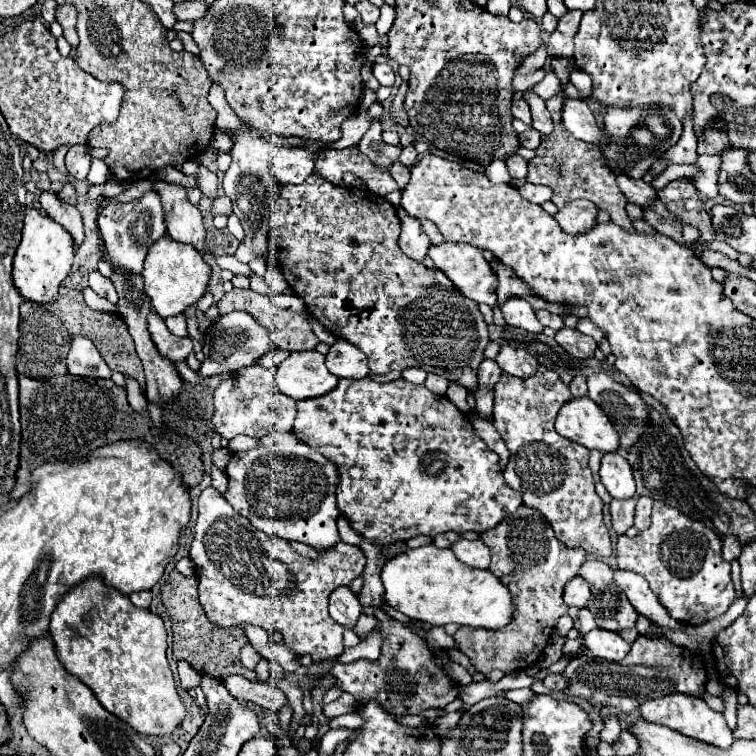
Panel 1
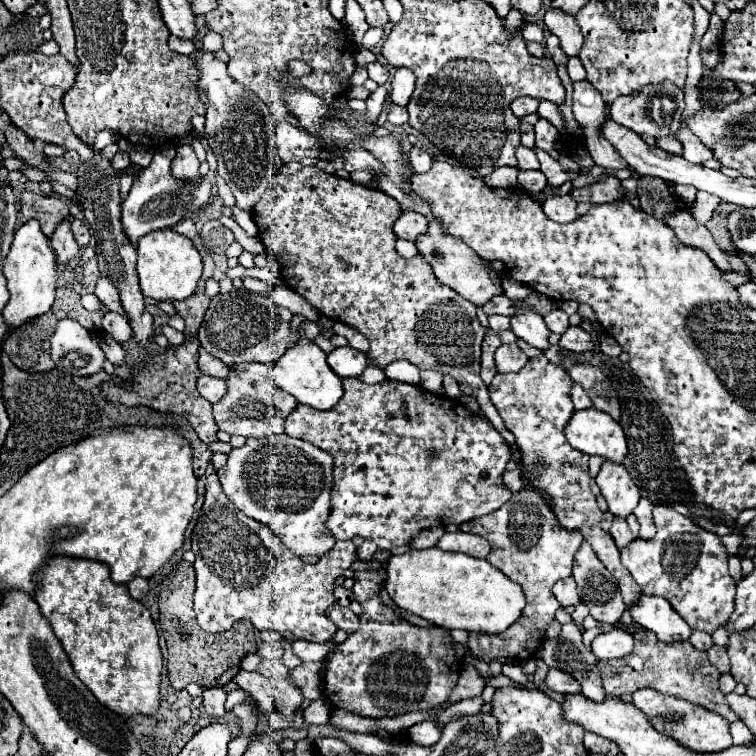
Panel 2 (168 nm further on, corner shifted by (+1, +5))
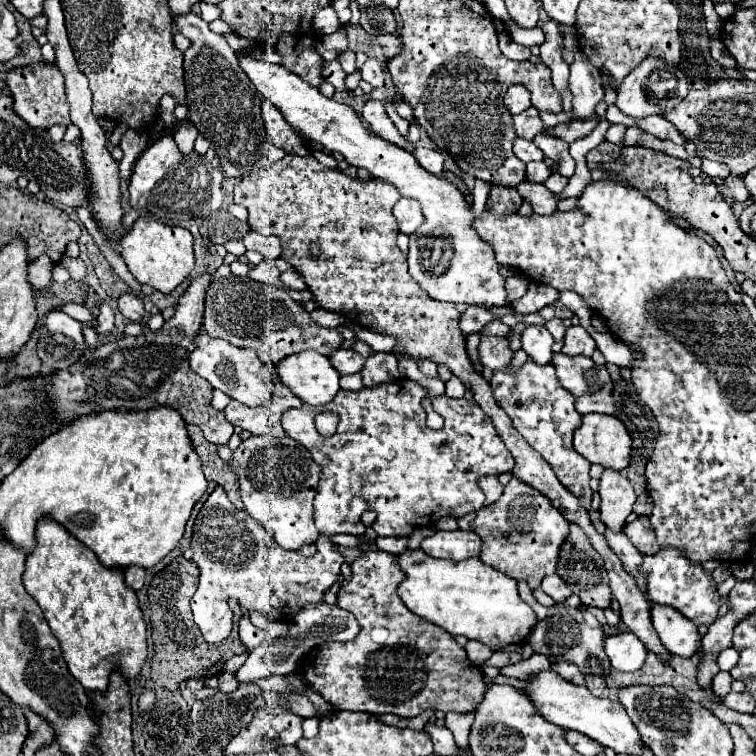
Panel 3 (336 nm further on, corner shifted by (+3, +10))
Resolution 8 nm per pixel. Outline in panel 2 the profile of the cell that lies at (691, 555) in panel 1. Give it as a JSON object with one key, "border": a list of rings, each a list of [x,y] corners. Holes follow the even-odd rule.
{"border":[[[654,506],[654,522],[656,522],[656,538],[654,540],[634,540],[630,546],[622,548],[622,564],[630,570],[632,578],[636,584],[642,588],[644,594],[648,596],[662,596],[666,598],[672,608],[688,622],[692,630],[702,630],[712,634],[720,626],[724,626],[732,614],[734,608],[734,594],[736,594],[736,584],[728,574],[728,556],[726,548],[720,544],[720,536],[714,532],[708,532],[694,524],[688,516],[678,514],[670,506]]]}

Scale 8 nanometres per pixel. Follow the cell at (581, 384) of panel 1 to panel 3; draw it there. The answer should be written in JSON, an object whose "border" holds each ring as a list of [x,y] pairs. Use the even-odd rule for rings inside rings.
{"border":[[[612,383],[606,389],[600,389],[594,395],[584,395],[576,399],[576,411],[584,413],[608,413],[614,415],[614,399],[612,399]]]}

